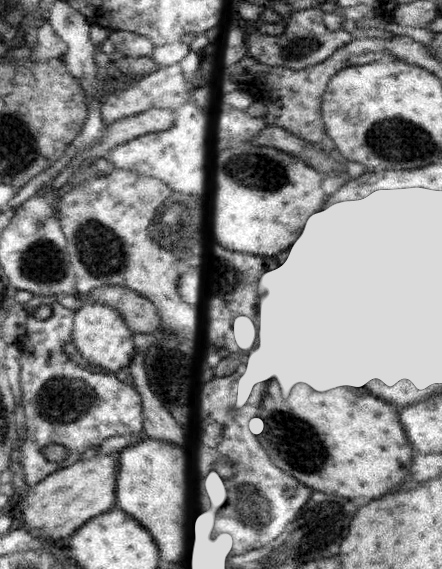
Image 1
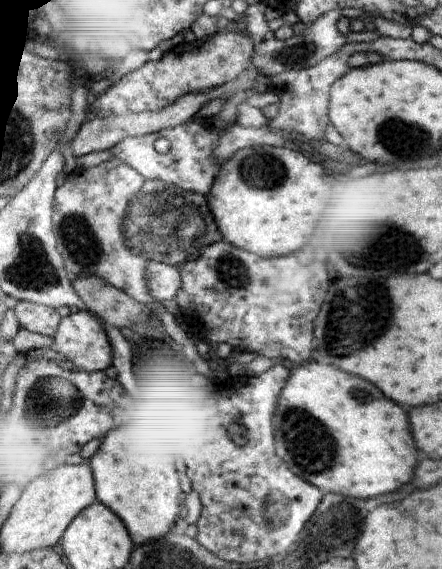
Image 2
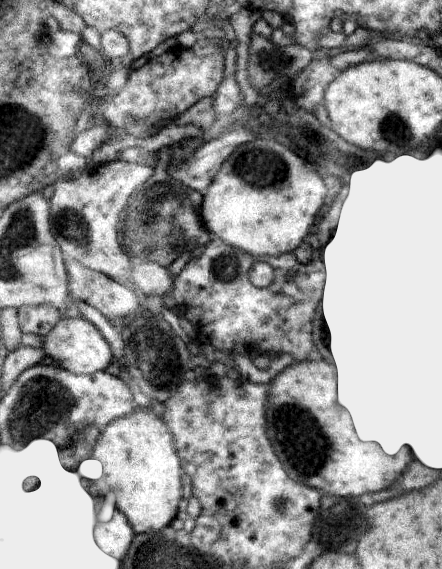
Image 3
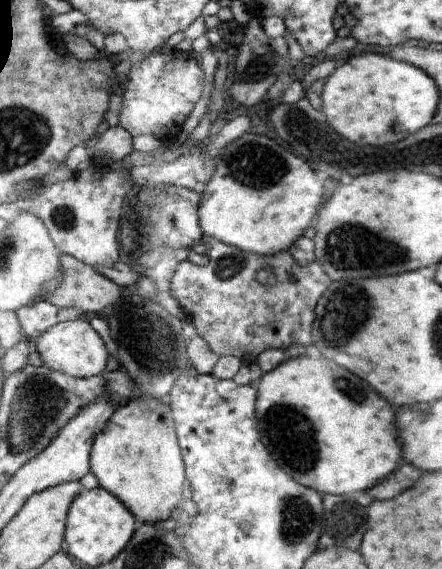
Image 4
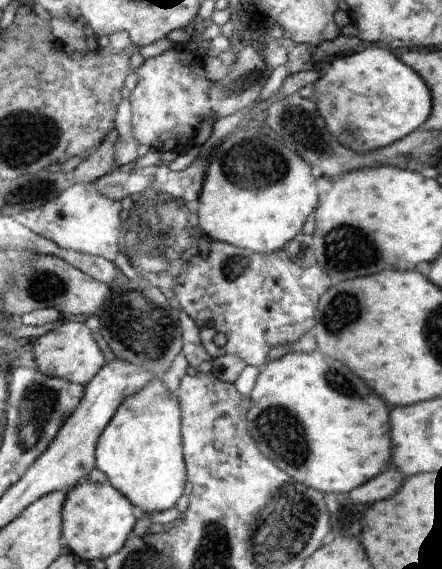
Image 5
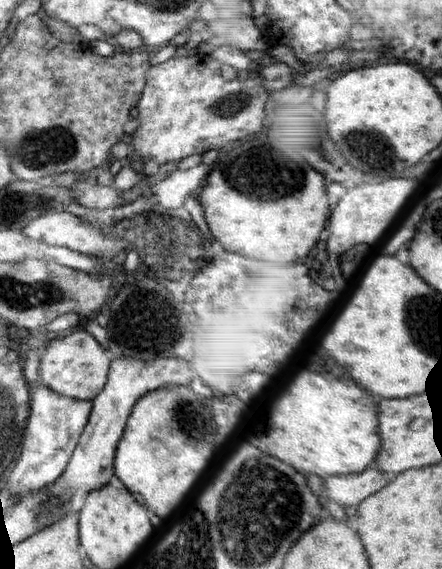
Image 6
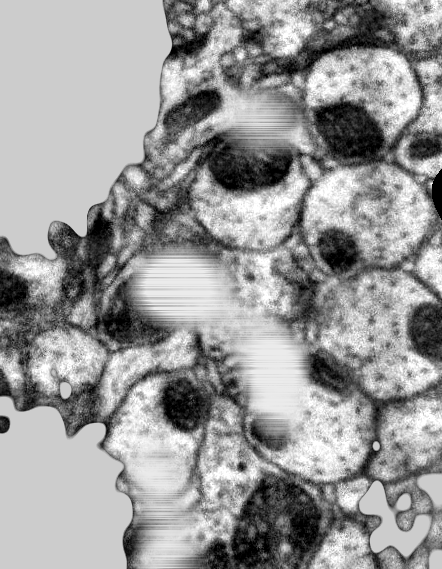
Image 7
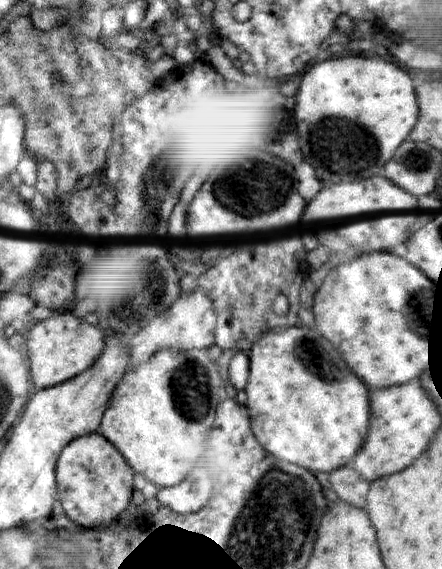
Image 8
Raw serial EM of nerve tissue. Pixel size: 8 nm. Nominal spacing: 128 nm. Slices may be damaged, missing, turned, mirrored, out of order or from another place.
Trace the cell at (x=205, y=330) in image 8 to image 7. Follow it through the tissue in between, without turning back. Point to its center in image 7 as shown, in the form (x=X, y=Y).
(x=181, y=350)

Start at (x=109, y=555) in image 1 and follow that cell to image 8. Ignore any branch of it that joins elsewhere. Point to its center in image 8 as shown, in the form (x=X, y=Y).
(x=95, y=482)

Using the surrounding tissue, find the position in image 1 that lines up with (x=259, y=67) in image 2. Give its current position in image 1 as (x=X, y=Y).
(x=243, y=66)

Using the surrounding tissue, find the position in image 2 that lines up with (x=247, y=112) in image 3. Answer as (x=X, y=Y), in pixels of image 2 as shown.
(x=247, y=112)

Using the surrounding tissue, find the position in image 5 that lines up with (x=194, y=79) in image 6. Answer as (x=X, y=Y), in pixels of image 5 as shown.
(x=185, y=72)

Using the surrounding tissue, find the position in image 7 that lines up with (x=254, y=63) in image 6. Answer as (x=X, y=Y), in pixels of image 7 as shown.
(x=243, y=53)

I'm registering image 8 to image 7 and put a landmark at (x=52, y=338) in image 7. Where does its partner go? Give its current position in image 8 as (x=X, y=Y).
(x=52, y=326)

